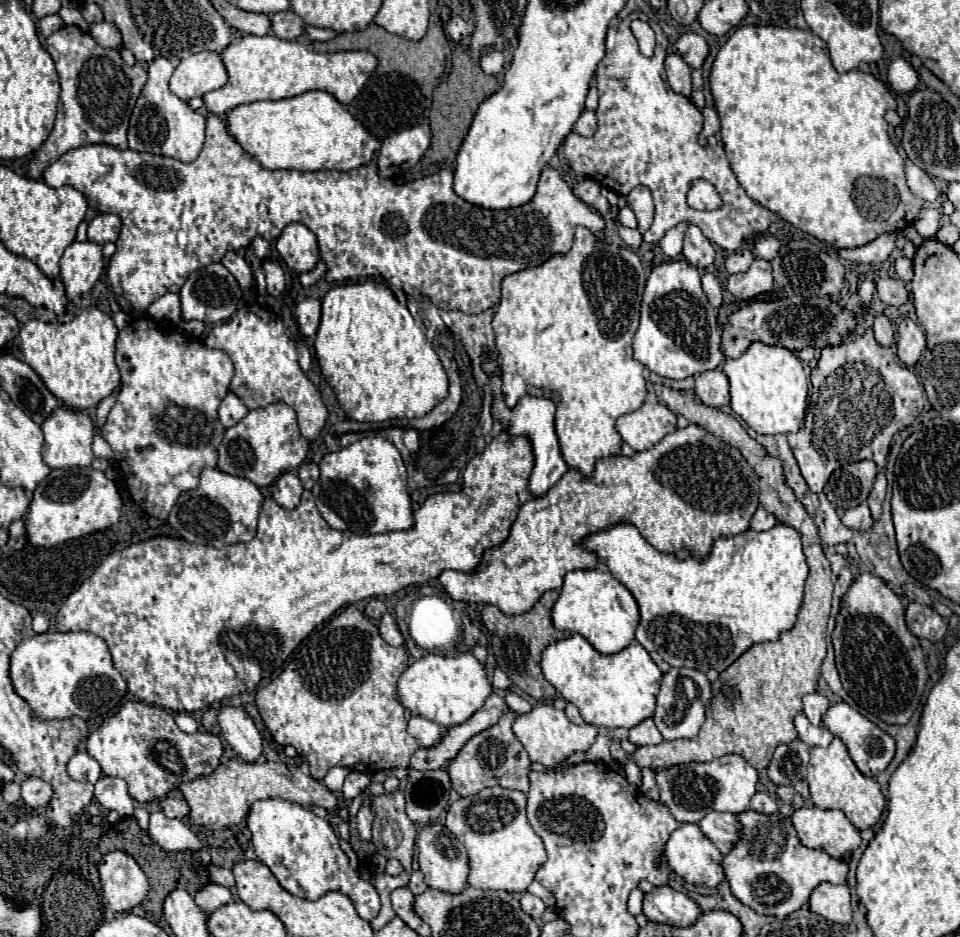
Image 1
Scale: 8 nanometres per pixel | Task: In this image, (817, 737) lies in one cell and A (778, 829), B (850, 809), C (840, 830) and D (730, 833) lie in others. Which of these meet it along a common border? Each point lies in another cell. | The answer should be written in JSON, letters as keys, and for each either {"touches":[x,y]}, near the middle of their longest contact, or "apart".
{"A":"apart","B":{"touches":[821,745]},"C":"apart","D":"apart"}

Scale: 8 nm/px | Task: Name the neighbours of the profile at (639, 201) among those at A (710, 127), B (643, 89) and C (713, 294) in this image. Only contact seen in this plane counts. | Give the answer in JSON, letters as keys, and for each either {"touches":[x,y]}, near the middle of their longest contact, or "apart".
{"A":"apart","B":{"touches":[638,186]},"C":"apart"}

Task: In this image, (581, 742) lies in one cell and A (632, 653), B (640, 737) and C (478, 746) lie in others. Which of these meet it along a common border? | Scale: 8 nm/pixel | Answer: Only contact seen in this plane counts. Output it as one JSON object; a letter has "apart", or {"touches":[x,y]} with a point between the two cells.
{"A":{"touches":[594,725]},"B":"apart","C":{"touches":[520,741]}}

